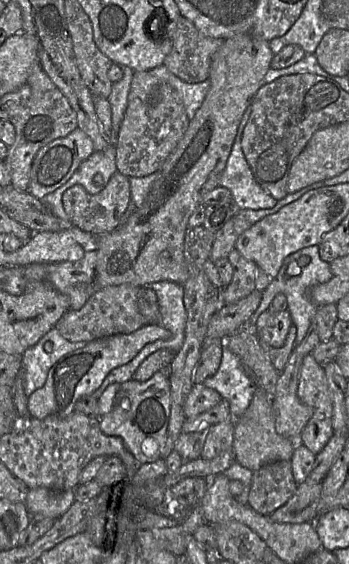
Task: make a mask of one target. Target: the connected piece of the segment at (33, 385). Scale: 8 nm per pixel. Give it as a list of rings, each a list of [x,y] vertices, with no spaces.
[[[53,327],[34,346],[28,348],[21,359],[21,376],[25,395],[30,396],[44,385],[48,371],[58,360],[83,348],[86,343],[68,341]]]

